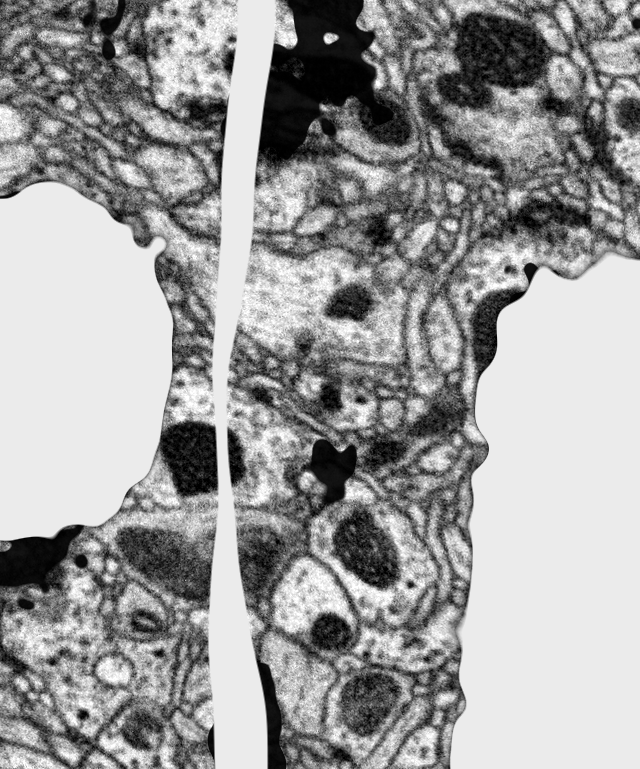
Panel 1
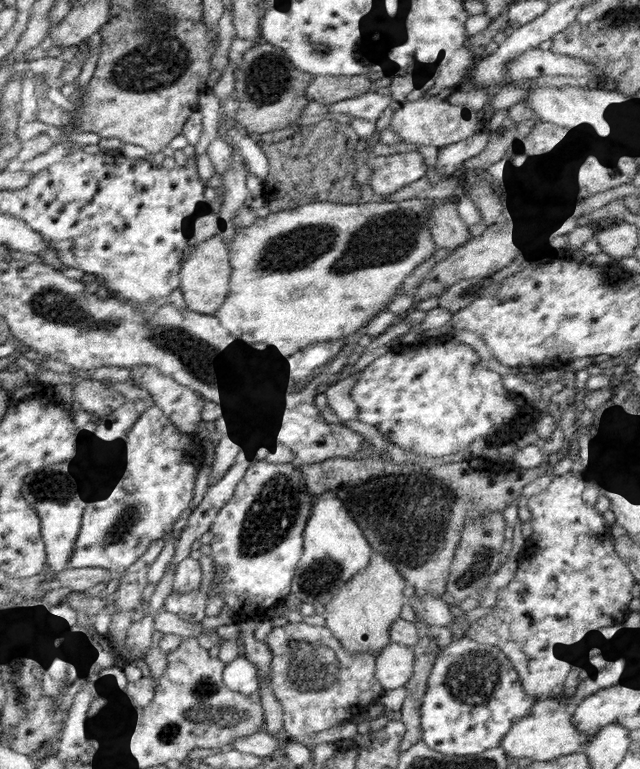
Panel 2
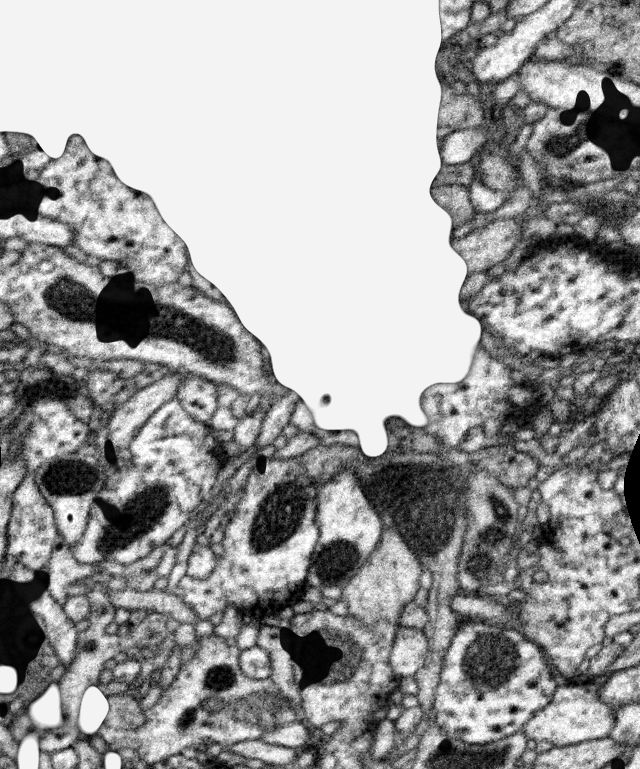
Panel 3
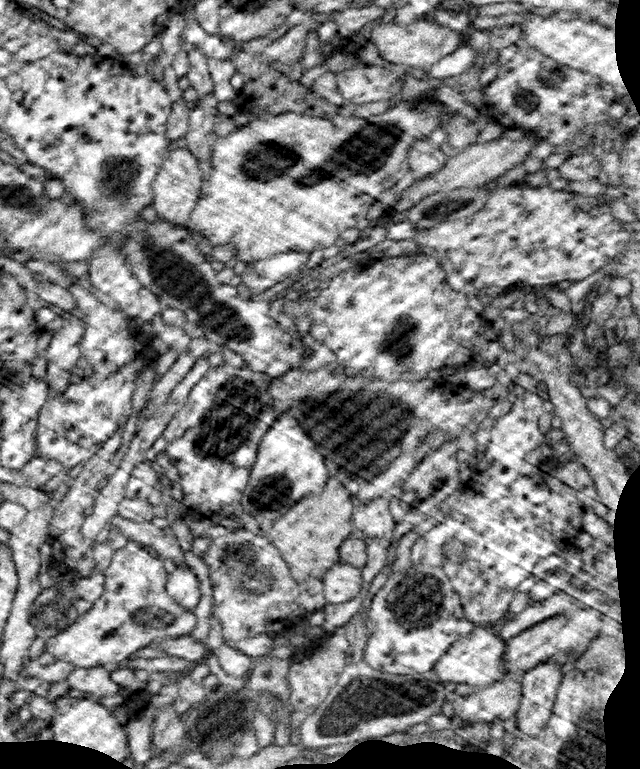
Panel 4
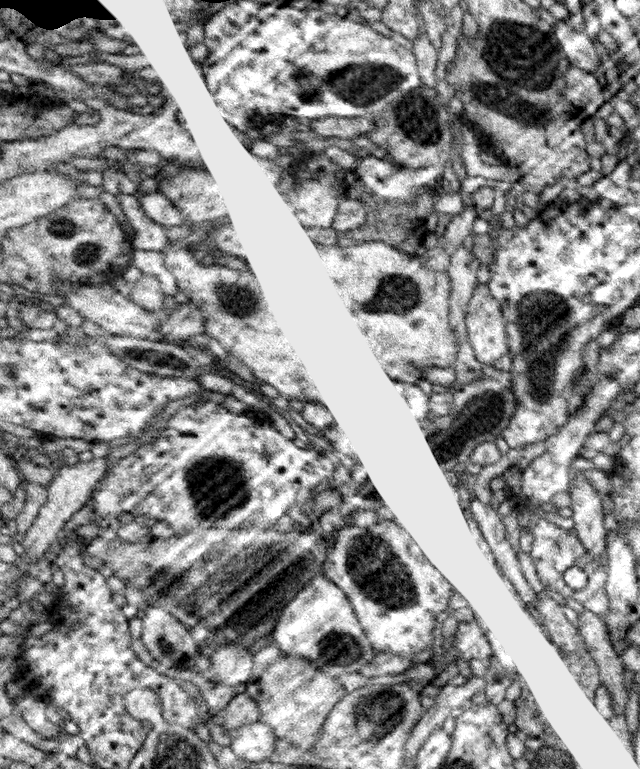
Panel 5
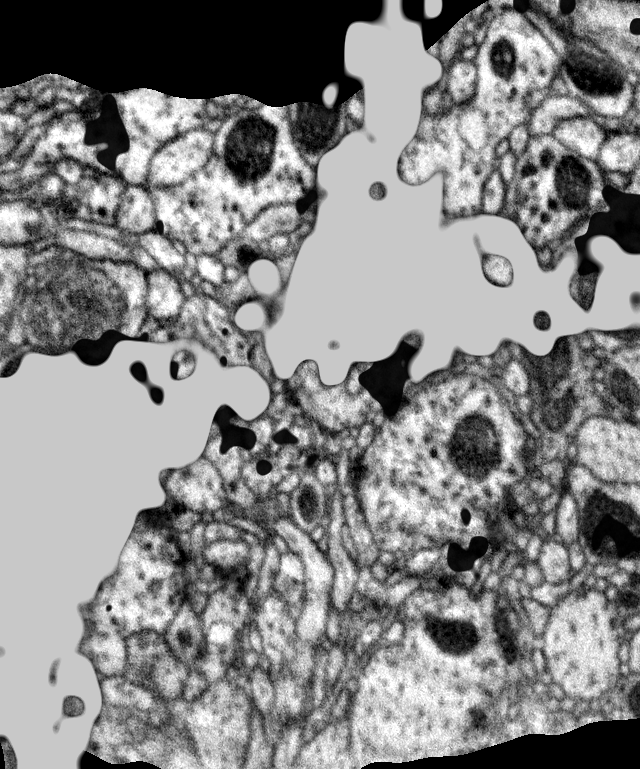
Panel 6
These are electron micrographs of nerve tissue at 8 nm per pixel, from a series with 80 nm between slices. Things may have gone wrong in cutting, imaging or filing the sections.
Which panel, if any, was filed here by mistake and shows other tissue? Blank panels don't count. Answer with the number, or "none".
6

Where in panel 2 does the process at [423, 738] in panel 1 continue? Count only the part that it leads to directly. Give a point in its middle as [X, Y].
[242, 676]

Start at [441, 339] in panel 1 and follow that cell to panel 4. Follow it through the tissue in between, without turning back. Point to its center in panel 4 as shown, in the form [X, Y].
[177, 188]

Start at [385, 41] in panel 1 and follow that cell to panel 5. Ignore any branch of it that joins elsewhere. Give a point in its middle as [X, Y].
[399, 15]

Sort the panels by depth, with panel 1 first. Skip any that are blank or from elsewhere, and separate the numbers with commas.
1, 5, 4, 2, 3

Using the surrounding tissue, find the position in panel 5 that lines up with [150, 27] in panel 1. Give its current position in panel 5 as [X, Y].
[208, 36]

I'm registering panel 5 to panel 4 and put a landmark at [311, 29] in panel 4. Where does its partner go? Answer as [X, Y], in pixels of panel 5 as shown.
[358, 157]

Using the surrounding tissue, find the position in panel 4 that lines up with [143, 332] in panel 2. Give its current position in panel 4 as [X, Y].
[109, 232]

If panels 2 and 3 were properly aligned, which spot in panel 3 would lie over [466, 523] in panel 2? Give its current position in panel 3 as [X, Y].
[481, 510]

